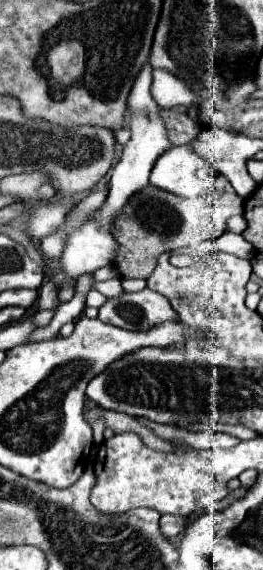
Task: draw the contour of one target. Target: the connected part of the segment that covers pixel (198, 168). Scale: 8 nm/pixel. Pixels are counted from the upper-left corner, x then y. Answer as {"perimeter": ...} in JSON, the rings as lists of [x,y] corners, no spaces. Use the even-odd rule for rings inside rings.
{"perimeter":[[[173,146],[155,162],[151,184],[183,198],[211,194],[215,178],[207,176],[207,168],[207,162],[189,146]]]}

